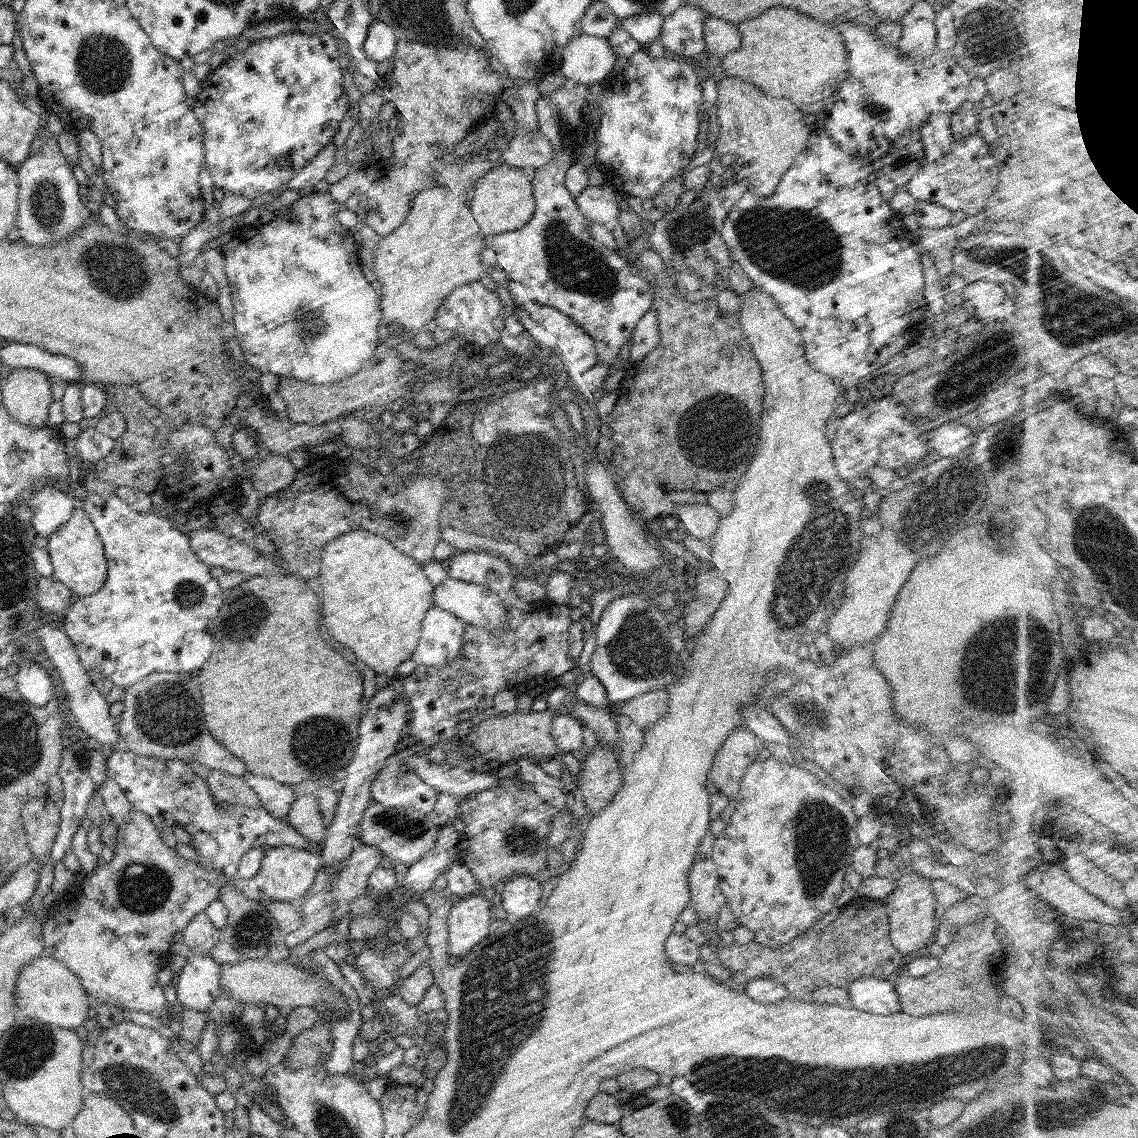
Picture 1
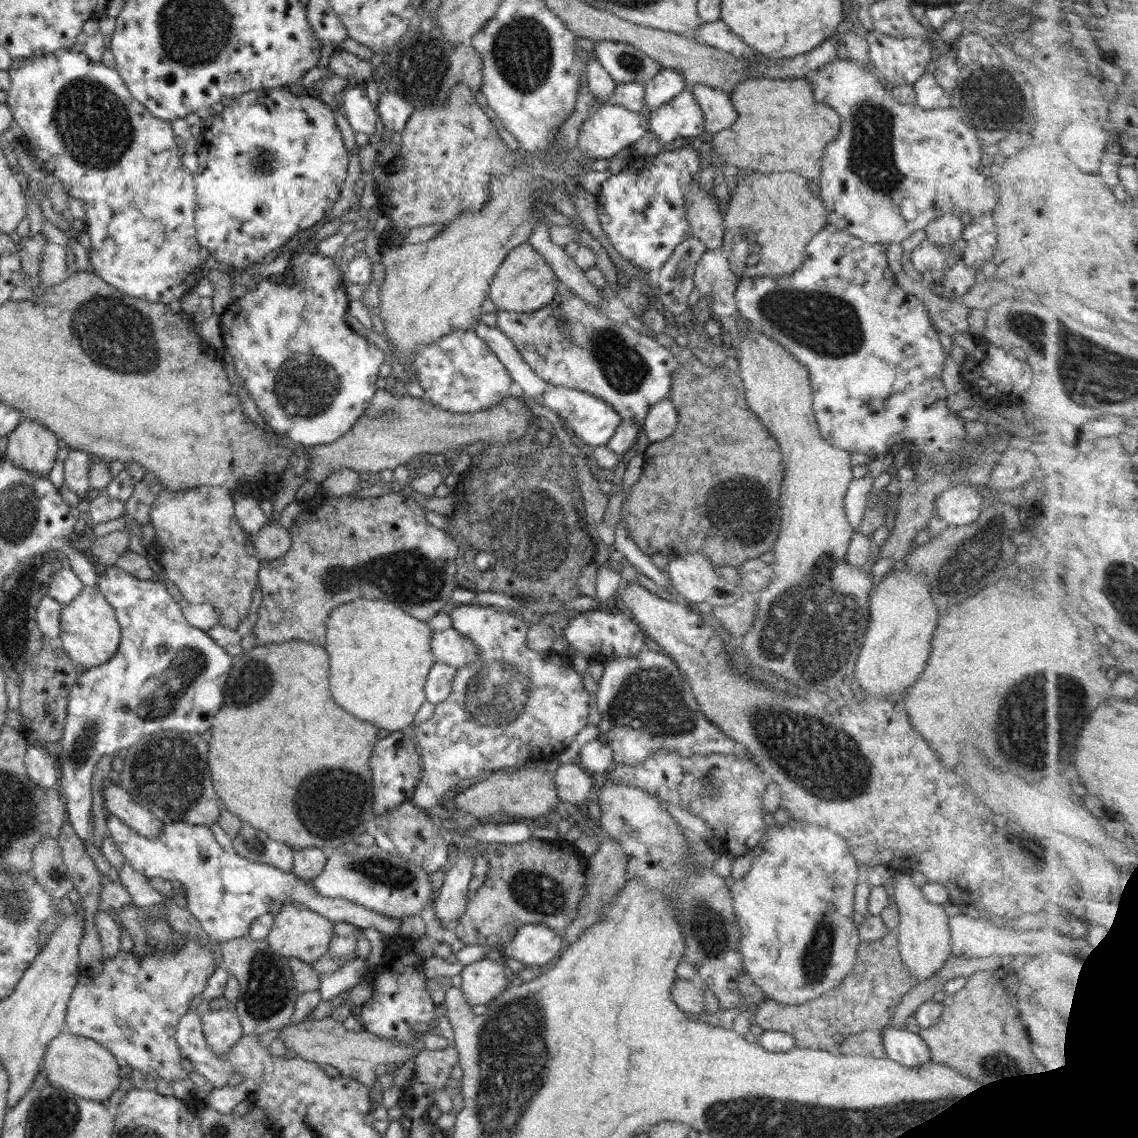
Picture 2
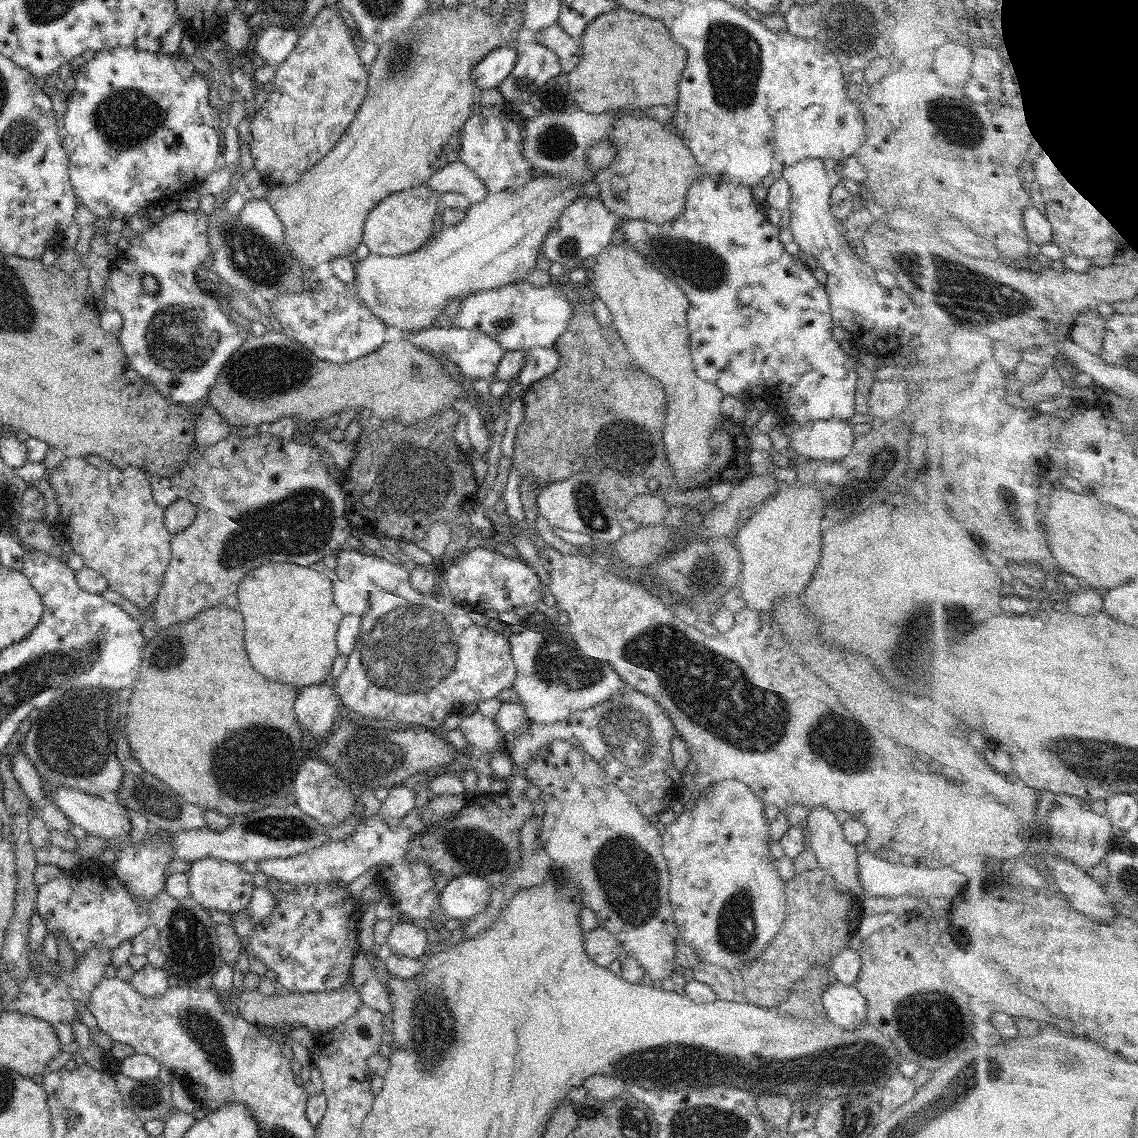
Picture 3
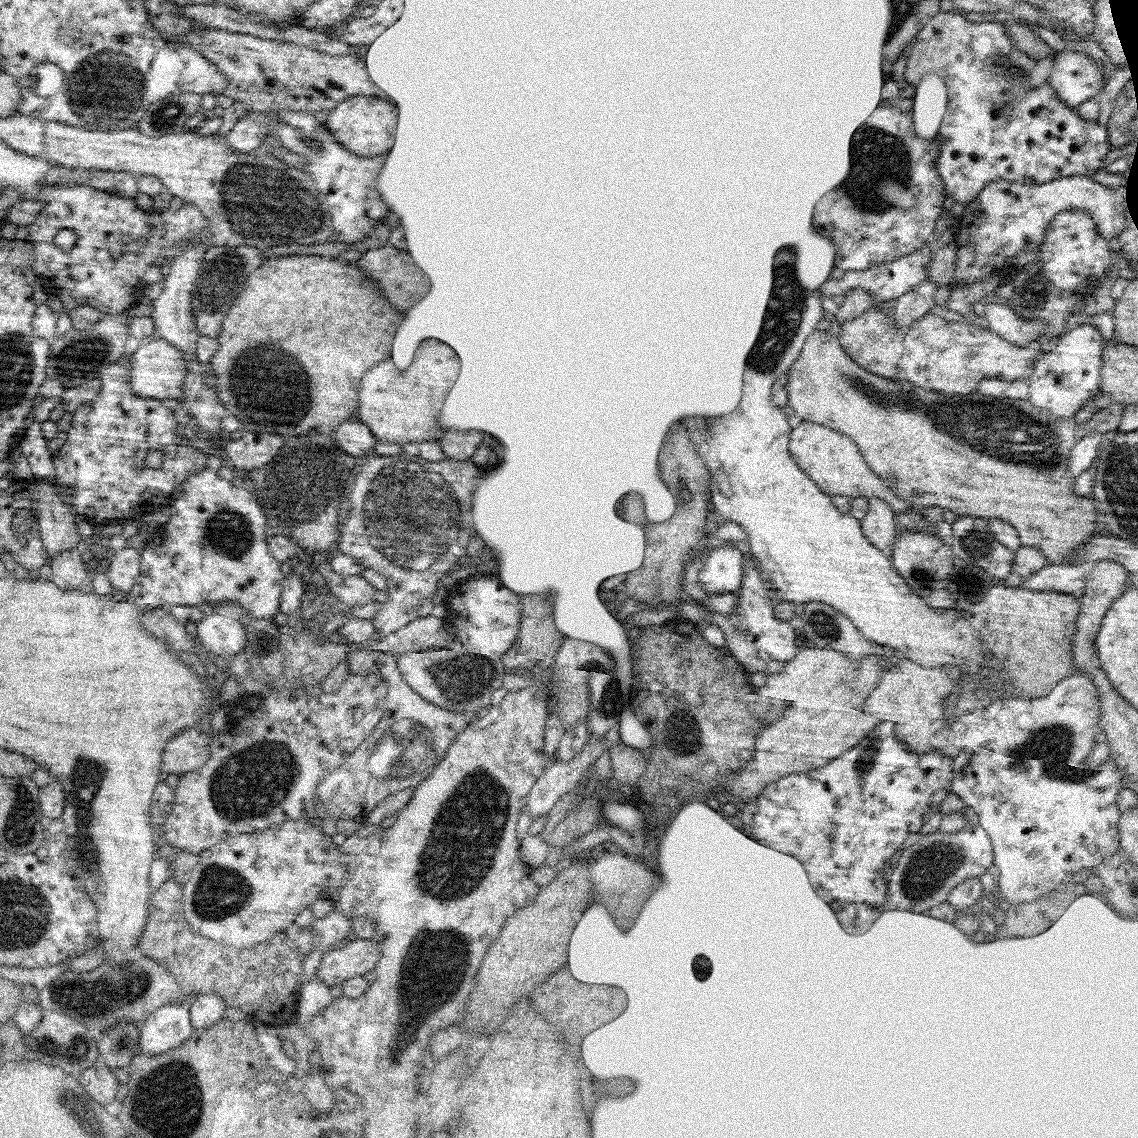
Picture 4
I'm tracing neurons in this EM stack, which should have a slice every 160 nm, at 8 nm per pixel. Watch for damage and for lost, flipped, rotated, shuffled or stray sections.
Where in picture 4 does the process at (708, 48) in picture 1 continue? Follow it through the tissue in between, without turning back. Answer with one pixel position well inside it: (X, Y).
(1027, 560)

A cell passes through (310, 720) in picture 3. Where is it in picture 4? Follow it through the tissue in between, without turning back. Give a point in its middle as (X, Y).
(355, 439)

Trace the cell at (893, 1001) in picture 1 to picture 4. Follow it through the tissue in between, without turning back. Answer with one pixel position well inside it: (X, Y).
(171, 1026)

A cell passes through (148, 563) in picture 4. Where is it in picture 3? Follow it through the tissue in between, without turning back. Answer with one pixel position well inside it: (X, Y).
(380, 844)

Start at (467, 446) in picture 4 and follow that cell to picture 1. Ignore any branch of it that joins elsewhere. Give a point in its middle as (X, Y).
(474, 603)

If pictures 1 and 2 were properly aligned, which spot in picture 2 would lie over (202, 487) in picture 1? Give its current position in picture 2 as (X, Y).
(207, 548)

